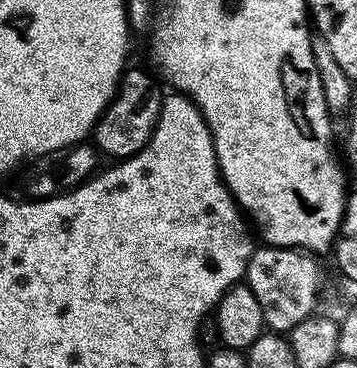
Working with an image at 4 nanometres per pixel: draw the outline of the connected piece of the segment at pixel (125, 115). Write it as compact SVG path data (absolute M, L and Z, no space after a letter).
M133 67L126 69L112 101L94 126L93 142L96 149L102 155L113 156L115 160L124 160L137 154L149 143L157 127L162 101L162 90L145 71Z

